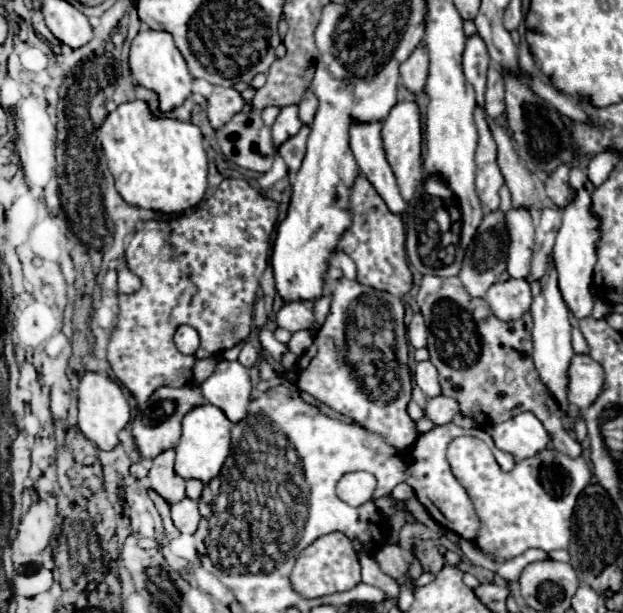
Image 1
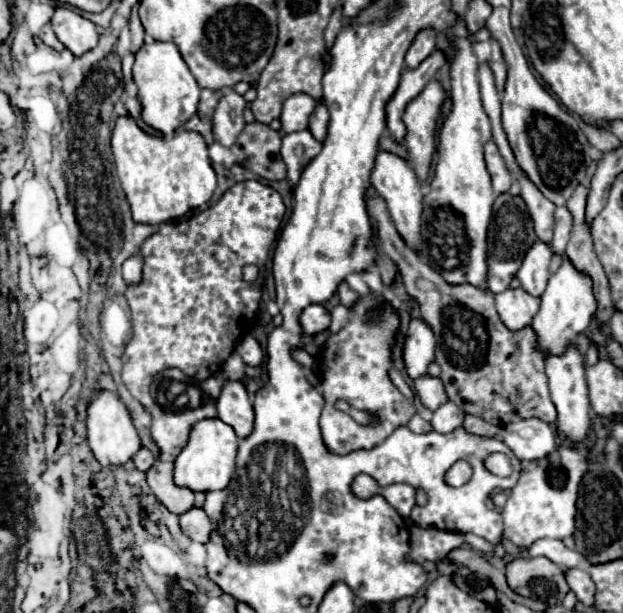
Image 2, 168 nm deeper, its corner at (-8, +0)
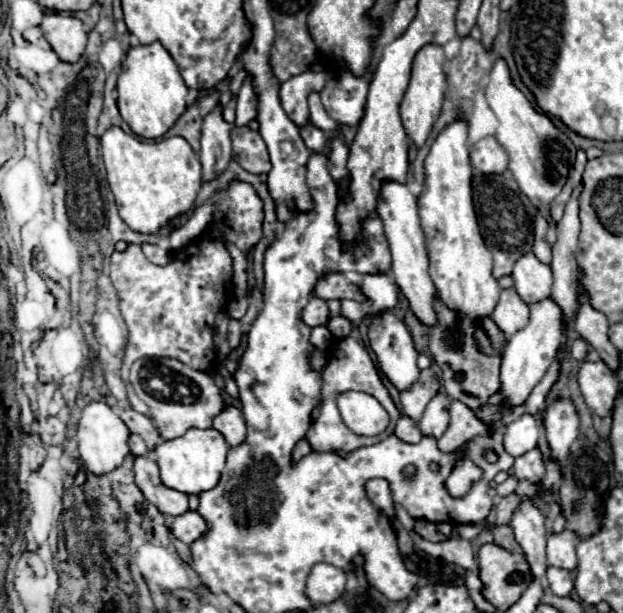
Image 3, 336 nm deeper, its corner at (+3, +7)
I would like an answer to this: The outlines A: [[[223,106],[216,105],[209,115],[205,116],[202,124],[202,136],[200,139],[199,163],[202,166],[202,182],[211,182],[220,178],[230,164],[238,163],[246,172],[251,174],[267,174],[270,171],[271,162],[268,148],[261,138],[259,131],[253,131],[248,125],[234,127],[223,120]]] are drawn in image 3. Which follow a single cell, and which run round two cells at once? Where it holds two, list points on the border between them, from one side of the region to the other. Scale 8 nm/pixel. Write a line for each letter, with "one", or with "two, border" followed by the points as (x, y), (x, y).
A: two, border (233, 126), (229, 133), (231, 158), (233, 161)

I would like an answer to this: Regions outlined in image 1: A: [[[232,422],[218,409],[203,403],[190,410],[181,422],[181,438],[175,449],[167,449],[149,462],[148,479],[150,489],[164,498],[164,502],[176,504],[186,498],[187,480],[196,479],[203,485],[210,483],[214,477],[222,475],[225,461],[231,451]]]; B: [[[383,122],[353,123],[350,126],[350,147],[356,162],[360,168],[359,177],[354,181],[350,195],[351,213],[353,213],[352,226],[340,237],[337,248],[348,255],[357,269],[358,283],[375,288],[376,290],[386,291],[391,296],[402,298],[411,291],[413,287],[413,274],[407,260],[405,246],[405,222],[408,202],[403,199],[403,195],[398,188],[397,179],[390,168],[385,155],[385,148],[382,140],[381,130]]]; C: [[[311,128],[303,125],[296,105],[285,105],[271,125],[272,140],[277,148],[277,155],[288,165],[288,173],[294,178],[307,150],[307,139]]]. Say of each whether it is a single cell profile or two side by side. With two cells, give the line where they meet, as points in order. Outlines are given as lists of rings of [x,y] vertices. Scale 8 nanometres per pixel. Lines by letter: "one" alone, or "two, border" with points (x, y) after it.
A: two, border (175, 449), (173, 470), (186, 480)
B: two, border (360, 174), (371, 184), (393, 214), (403, 216)
C: two, border (303, 125), (290, 135), (277, 148)

